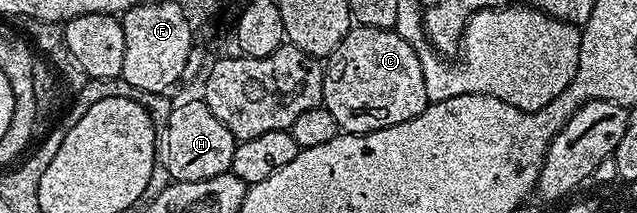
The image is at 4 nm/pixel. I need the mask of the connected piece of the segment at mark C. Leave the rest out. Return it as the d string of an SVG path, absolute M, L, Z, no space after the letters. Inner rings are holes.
M353 24L347 35L334 47L334 51L326 58L324 65L324 100L323 108L334 115L334 119L346 133L369 133L386 127L394 127L398 123L406 123L418 115L430 104L426 95L426 79L422 79L422 63L402 39L395 29L379 29Z

